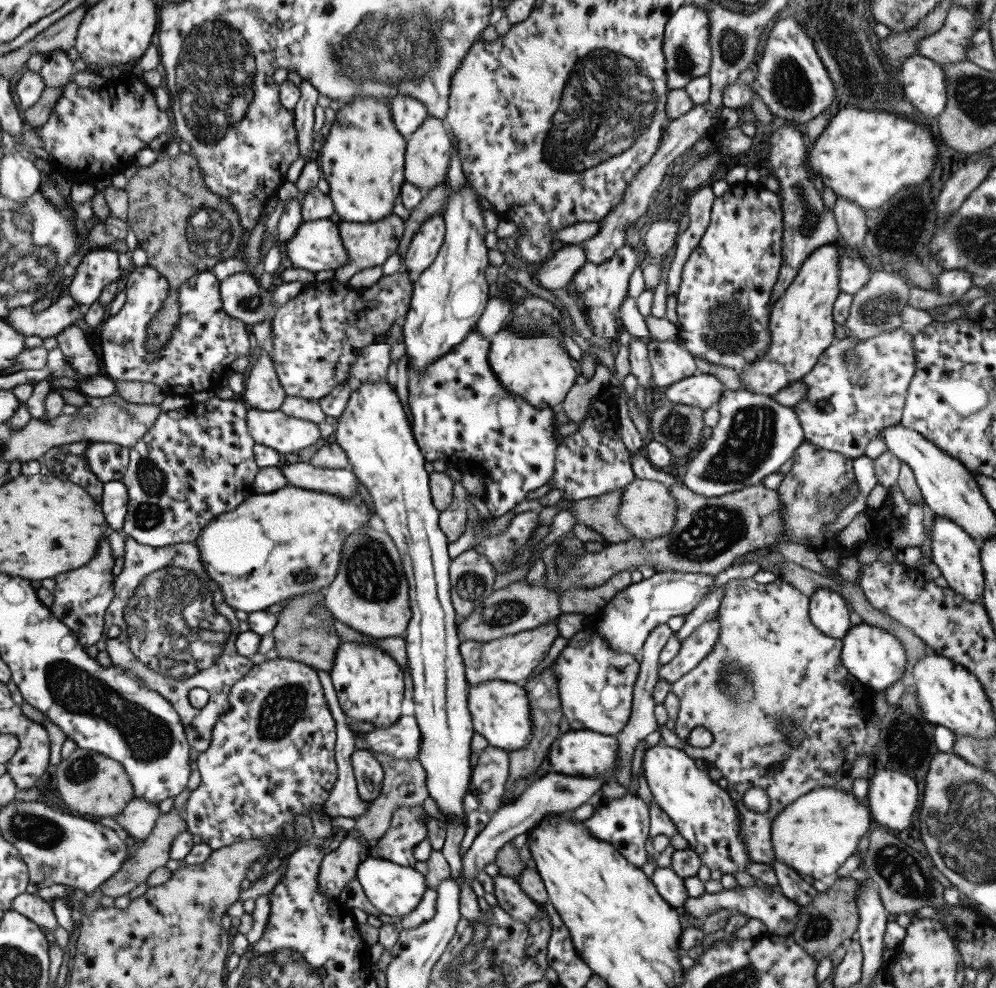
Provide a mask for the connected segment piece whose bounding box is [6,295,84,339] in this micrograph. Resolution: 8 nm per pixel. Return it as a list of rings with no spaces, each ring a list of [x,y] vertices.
[[[56,295],[52,306],[38,313],[32,313],[30,308],[22,306],[10,310],[6,320],[16,332],[24,336],[40,336],[43,339],[56,336],[84,318],[80,304],[70,295]]]

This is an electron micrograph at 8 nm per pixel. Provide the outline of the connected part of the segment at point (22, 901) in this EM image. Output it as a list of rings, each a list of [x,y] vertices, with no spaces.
[[[22,893],[12,901],[12,909],[24,916],[27,916],[32,922],[35,922],[40,928],[47,928],[54,933],[58,925],[52,903],[42,899],[38,894]]]

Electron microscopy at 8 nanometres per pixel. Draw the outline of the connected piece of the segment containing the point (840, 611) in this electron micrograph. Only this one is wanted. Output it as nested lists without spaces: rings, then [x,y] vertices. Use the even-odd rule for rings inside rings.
[[[829,589],[809,597],[809,617],[820,632],[842,640],[853,626],[850,608],[844,598]]]

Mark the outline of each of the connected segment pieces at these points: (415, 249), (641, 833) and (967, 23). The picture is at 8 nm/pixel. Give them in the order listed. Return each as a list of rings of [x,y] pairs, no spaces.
[[[442,215],[430,216],[408,243],[406,270],[414,277],[423,273],[438,257],[444,242],[445,220]]]
[[[627,792],[622,798],[606,800],[605,803],[594,808],[593,815],[582,823],[600,841],[612,843],[630,863],[642,867],[648,858],[645,848],[646,839],[651,836],[648,808],[649,806],[644,803],[641,797]]]
[[[952,6],[942,28],[920,40],[917,55],[941,64],[966,60],[965,47],[978,31],[975,15],[962,6]]]

